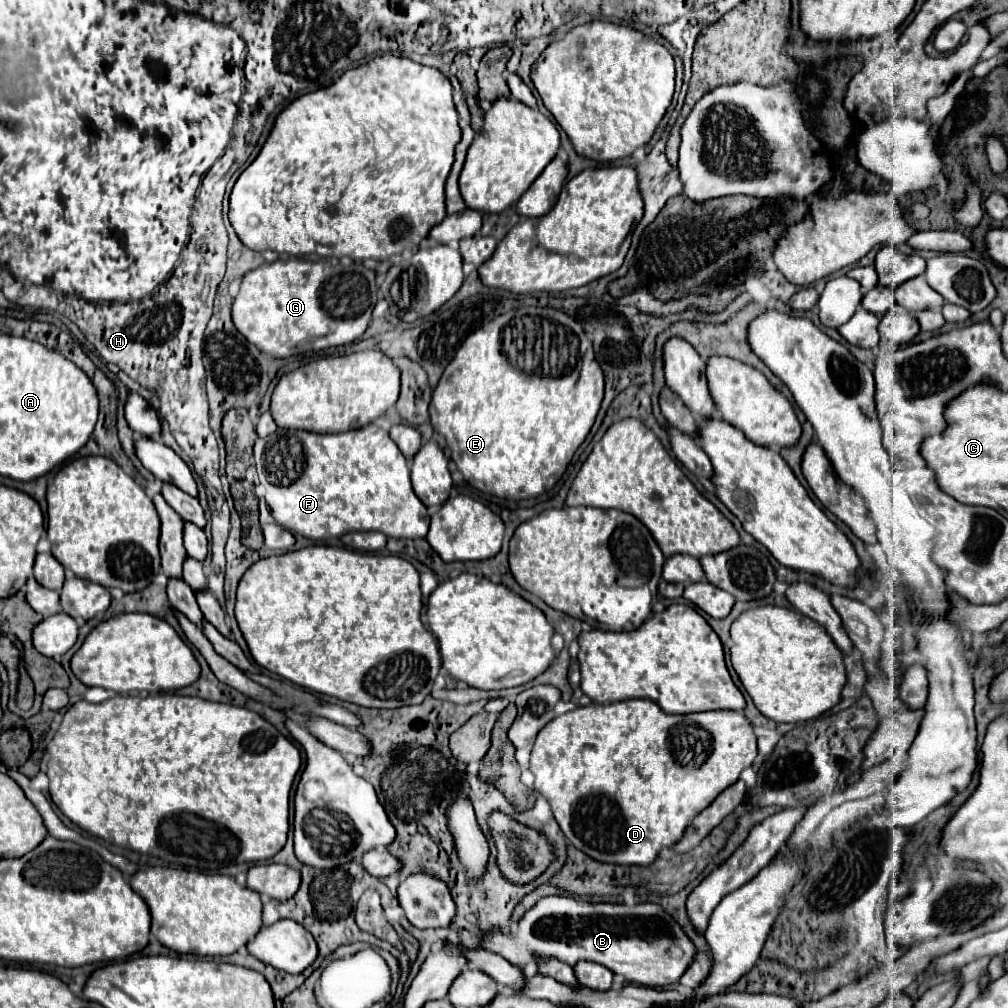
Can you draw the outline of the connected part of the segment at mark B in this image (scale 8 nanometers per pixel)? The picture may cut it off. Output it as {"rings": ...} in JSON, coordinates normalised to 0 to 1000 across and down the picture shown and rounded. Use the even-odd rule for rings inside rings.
{"rings":[[[543,889],[521,905],[511,925],[497,925],[495,921],[479,923],[475,937],[479,942],[497,946],[515,960],[535,956],[541,950],[551,950],[555,954],[563,954],[564,958],[570,958],[574,952],[586,952],[602,958],[610,966],[616,966],[626,976],[648,980],[668,976],[676,970],[674,976],[688,982],[688,978],[703,966],[705,956],[699,944],[691,942],[689,946],[689,938],[678,927],[674,917],[670,917],[656,899],[644,895],[628,899],[584,897],[566,889]]]}

